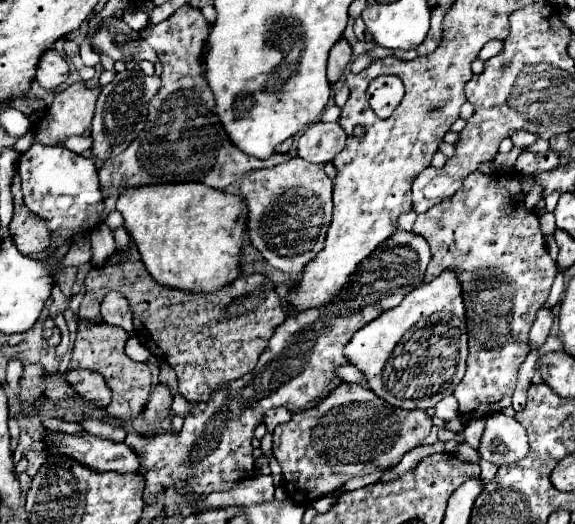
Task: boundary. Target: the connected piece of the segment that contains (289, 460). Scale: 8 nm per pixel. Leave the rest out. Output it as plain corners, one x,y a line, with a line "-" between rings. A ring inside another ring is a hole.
342,383
316,407
298,411
288,423
278,425
272,433
272,451
282,467
286,497
292,503
310,505
340,489
352,477
398,465
404,453
420,445
430,429
432,421
426,411
392,407
370,389
362,389
356,383

